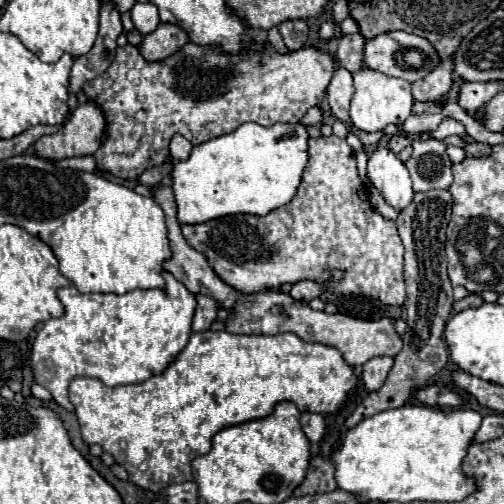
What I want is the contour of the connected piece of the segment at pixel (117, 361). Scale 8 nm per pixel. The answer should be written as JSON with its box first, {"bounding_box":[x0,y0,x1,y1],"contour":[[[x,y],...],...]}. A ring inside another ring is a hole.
{"bounding_box":[32,271,196,411],"contour":[[[162,271],[162,277],[168,279],[164,289],[134,289],[124,295],[84,295],[74,285],[58,291],[66,313],[60,319],[46,321],[38,331],[32,345],[32,369],[34,381],[48,387],[60,407],[72,411],[68,385],[78,375],[98,377],[108,387],[142,383],[162,373],[186,347],[192,335],[196,299],[172,273]]]}

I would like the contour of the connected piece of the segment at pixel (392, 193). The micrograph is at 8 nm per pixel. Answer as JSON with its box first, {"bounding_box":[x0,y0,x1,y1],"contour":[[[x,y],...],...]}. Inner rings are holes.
{"bounding_box":[368,147,414,211],"contour":[[[376,147],[368,157],[368,177],[380,191],[388,205],[396,211],[406,209],[412,203],[414,191],[408,169],[404,163],[386,147]]]}

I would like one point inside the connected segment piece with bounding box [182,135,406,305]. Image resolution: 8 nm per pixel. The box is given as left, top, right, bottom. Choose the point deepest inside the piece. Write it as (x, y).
(330, 223)

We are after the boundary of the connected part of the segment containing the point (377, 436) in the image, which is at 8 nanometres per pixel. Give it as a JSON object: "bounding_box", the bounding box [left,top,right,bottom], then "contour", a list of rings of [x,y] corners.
{"bounding_box":[332,403,482,501],"contour":[[[410,403],[400,409],[390,409],[366,417],[356,427],[348,429],[340,443],[332,445],[336,483],[342,491],[352,493],[360,501],[462,501],[476,491],[474,481],[462,475],[462,459],[466,457],[466,451],[472,443],[474,433],[480,429],[480,423],[482,415],[472,409],[436,411],[424,405]]]}

